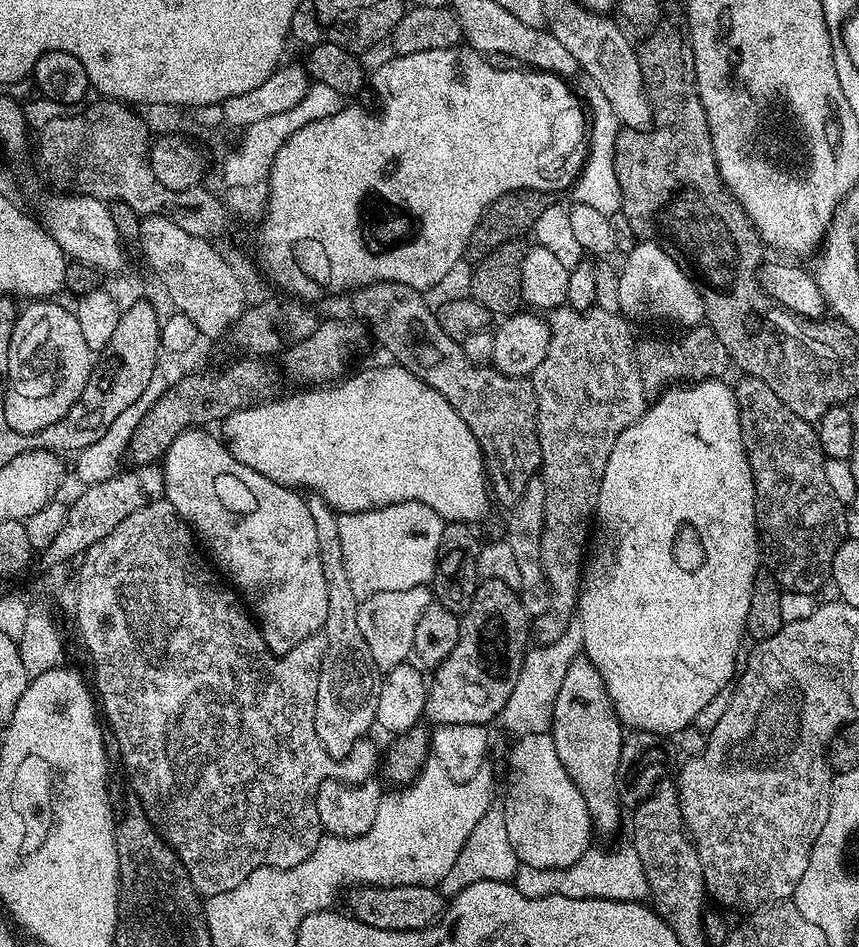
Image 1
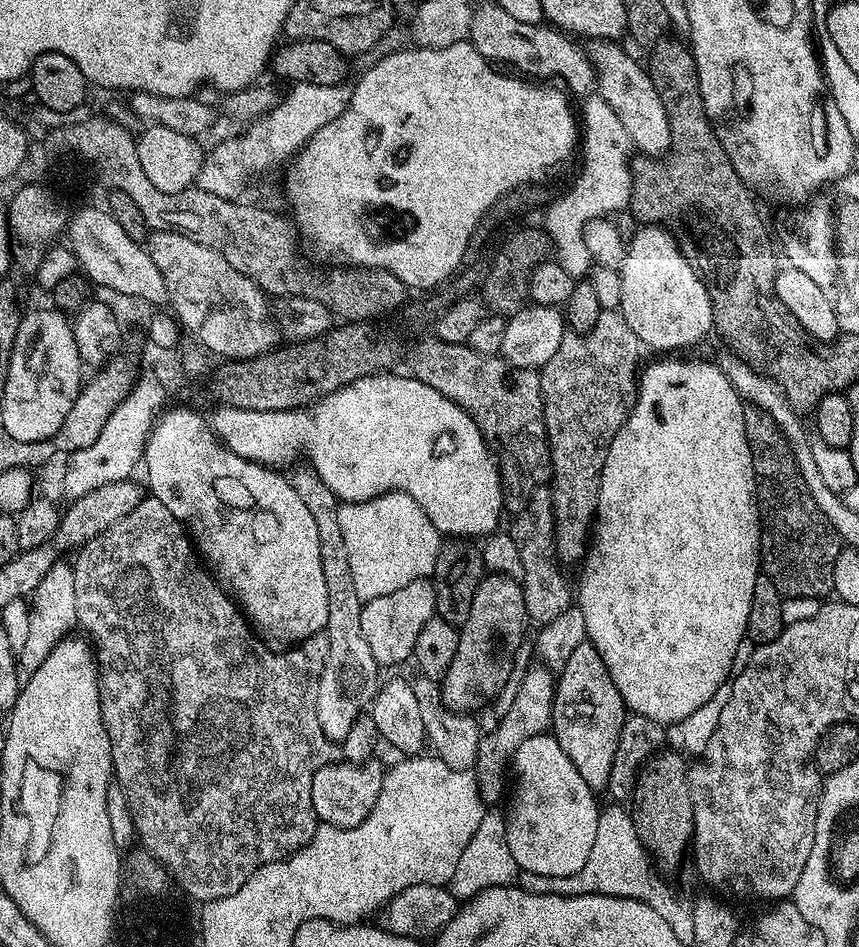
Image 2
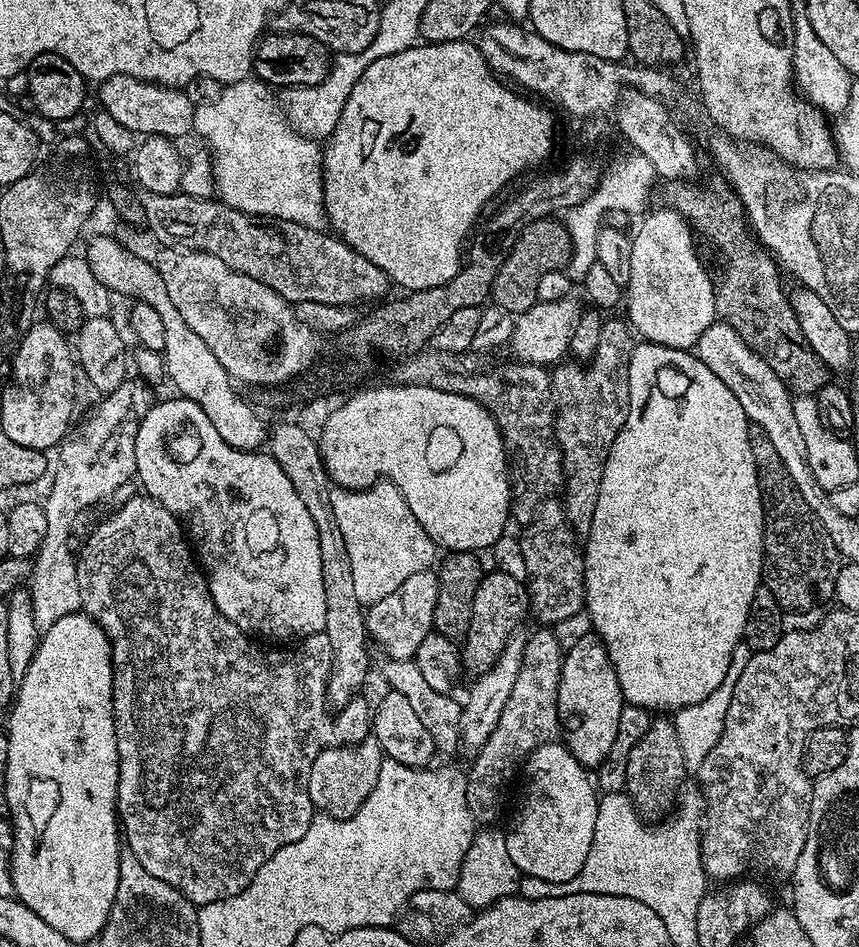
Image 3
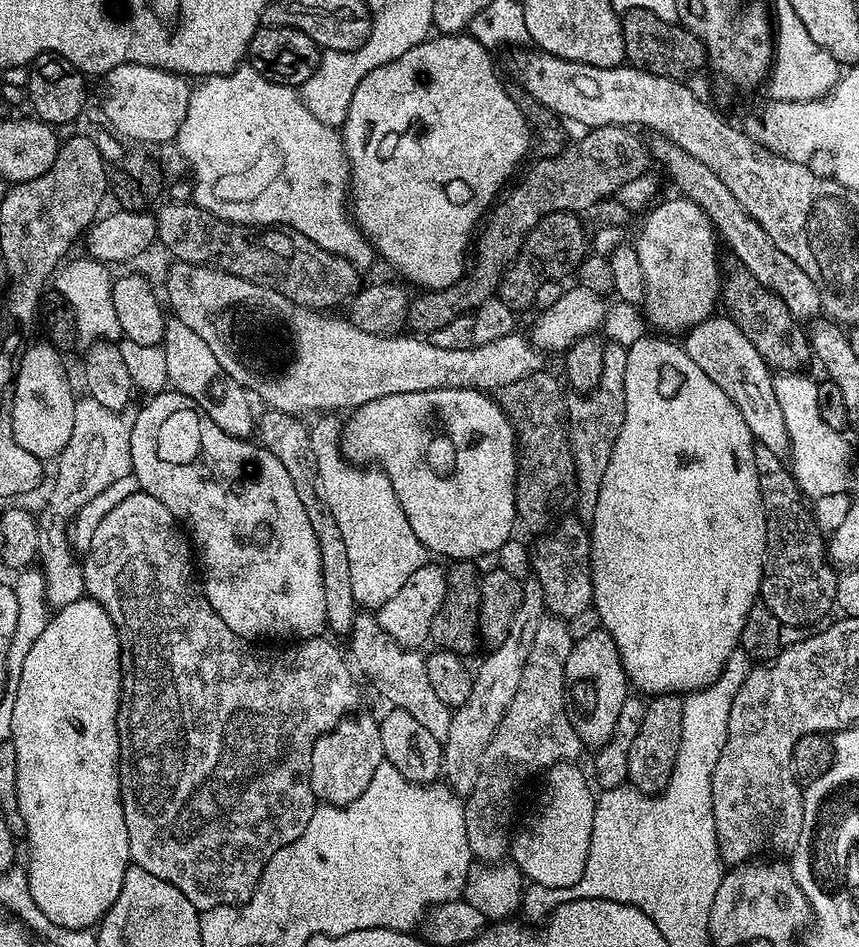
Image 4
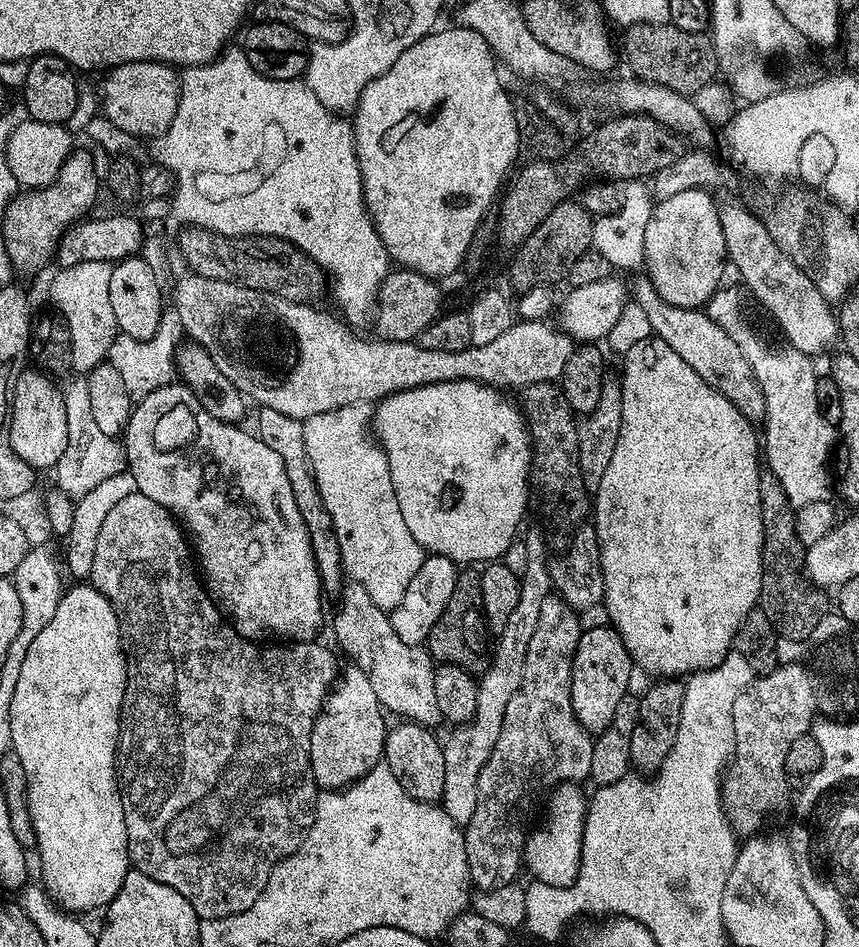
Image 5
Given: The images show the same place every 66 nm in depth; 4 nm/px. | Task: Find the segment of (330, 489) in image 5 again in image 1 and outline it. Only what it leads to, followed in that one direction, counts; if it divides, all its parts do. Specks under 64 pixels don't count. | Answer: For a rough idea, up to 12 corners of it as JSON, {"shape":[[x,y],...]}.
{"shape":[[422,502],[341,512],[358,598],[428,586],[445,520]]}

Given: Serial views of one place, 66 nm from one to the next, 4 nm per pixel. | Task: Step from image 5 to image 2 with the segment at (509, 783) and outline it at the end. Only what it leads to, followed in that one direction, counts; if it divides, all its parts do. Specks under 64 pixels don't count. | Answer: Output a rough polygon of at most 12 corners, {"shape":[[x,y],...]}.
{"shape":[[532,668],[476,755],[485,805],[505,795],[504,775],[526,738],[548,732],[556,680]]}

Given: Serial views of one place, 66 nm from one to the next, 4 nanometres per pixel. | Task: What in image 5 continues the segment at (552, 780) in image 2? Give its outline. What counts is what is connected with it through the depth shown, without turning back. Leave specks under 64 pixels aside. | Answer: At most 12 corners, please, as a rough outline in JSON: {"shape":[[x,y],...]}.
{"shape":[[579,783],[547,797],[523,867],[567,888],[580,873],[589,797]]}

